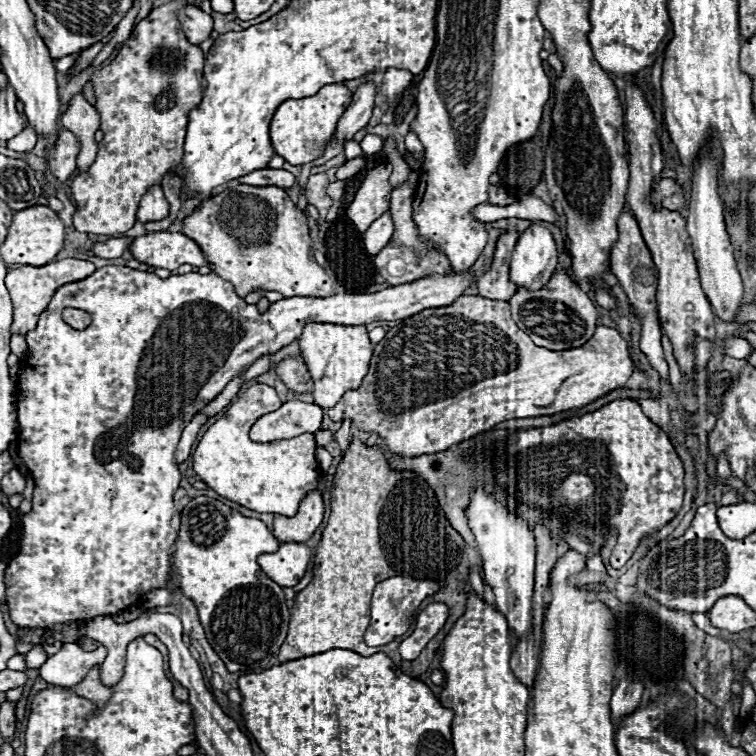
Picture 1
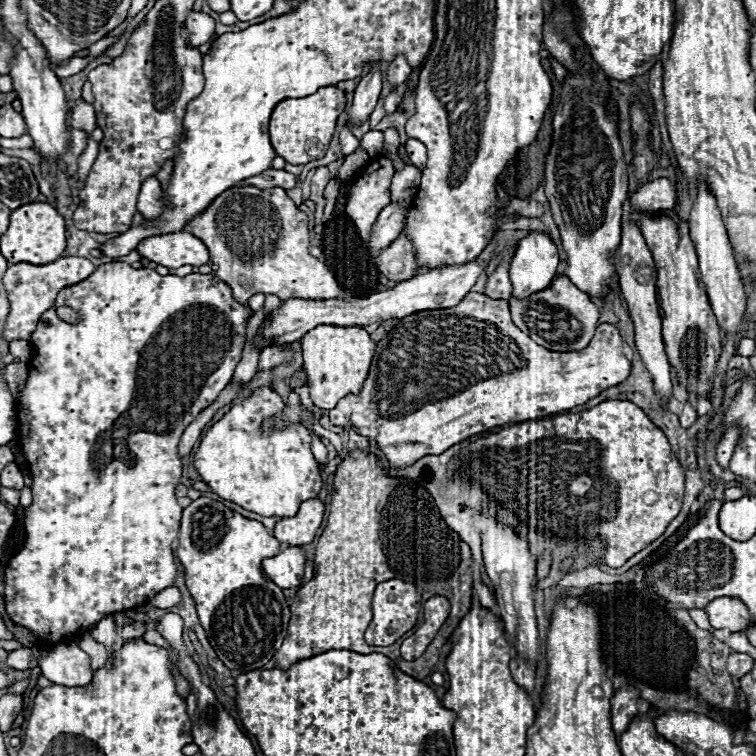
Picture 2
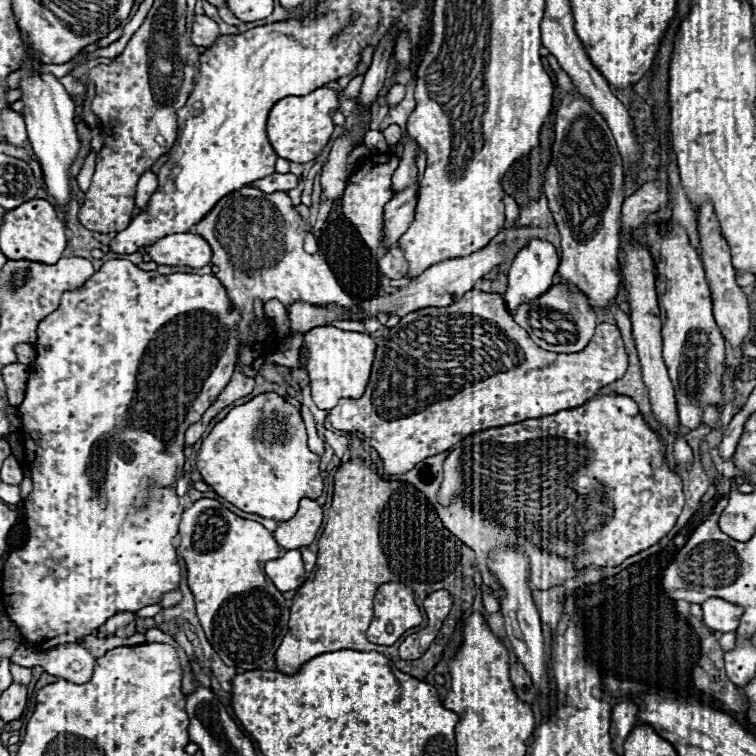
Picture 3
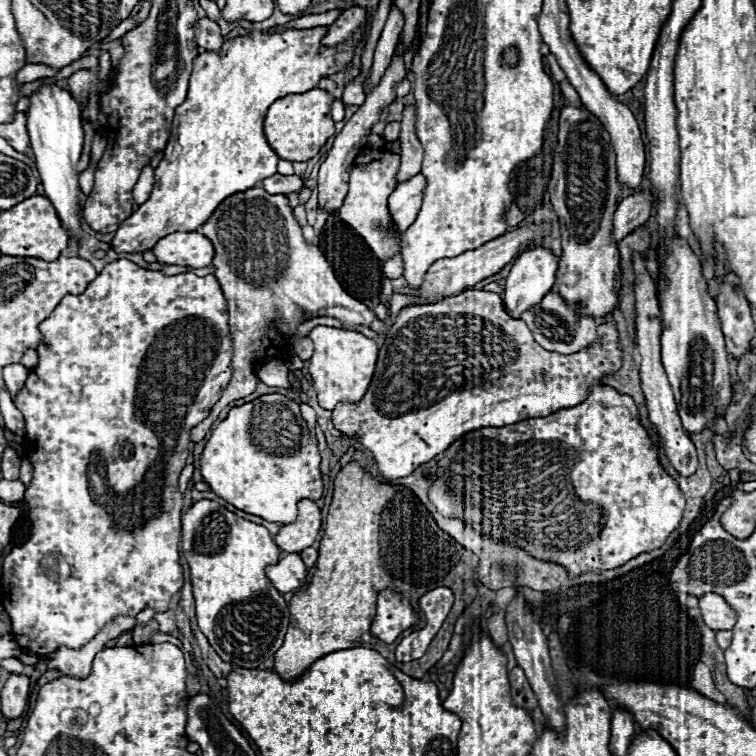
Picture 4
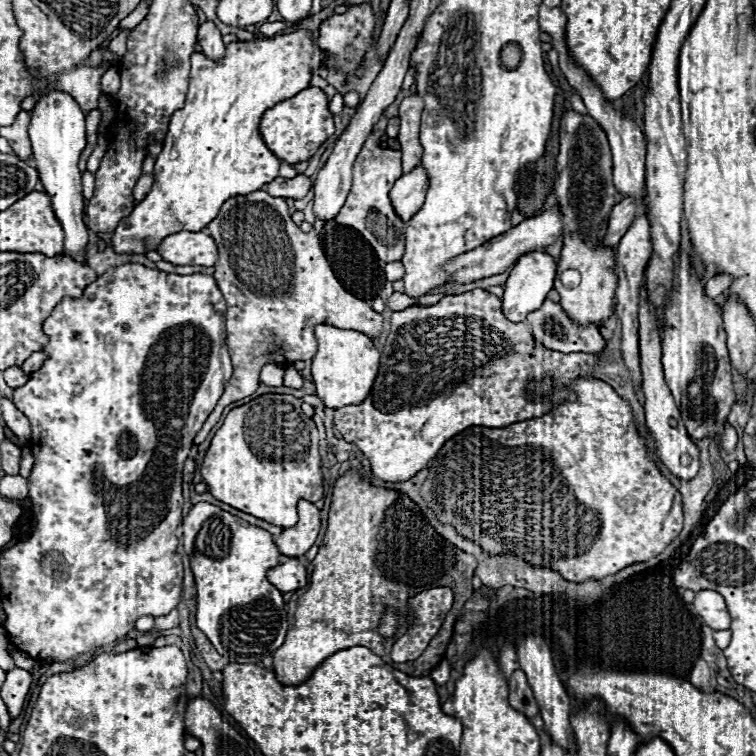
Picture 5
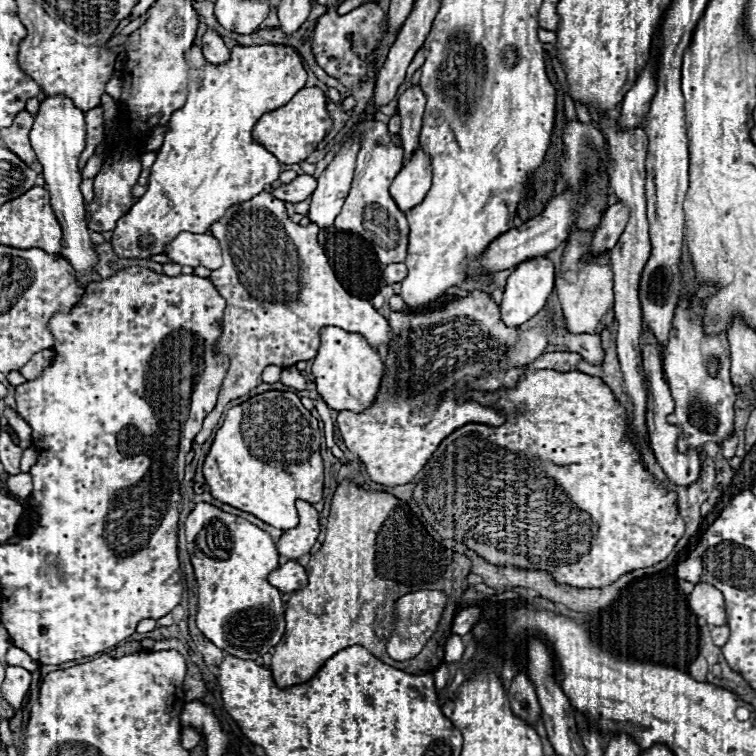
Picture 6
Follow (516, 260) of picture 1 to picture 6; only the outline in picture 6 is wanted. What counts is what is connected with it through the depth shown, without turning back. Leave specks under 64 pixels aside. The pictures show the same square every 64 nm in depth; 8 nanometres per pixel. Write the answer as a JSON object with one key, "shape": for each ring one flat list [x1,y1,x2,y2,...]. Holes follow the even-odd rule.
{"shape":[[546,256,528,258,528,262,520,262,520,266,516,266,516,270,508,276,508,284,504,288,504,298,500,302,502,320,508,326,520,326,528,322,546,306,546,298,550,296,552,290,554,290,554,264]]}

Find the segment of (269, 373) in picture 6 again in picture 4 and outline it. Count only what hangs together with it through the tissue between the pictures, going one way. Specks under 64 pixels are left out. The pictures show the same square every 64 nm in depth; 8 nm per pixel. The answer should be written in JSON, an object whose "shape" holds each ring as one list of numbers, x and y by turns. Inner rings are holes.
{"shape":[[264,360,258,366,258,370,256,370,258,378,264,384,278,386,278,388,290,388,290,384,288,384,288,372,290,370,284,366,282,360]]}

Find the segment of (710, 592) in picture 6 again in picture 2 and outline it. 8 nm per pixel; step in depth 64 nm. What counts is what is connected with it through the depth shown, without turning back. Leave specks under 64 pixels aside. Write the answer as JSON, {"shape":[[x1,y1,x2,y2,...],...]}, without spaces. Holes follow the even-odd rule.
{"shape":[[716,598,704,610,710,618,710,624,718,630,728,628,730,632,744,632,748,626,752,626,748,608,736,598]]}

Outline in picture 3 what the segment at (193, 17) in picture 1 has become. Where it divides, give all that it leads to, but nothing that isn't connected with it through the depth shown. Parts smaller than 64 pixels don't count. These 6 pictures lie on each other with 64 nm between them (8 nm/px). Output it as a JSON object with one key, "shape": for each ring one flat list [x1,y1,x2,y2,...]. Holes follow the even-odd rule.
{"shape":[[194,16,192,18,192,44,210,48,218,40,218,24,208,16]]}

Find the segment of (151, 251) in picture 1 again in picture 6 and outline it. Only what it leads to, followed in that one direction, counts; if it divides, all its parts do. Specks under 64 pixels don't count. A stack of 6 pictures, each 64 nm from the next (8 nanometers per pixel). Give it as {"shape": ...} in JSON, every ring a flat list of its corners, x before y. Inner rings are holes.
{"shape":[[180,232,172,242,168,242,164,254,180,266,204,266,216,270,222,266,222,250,214,236]]}

